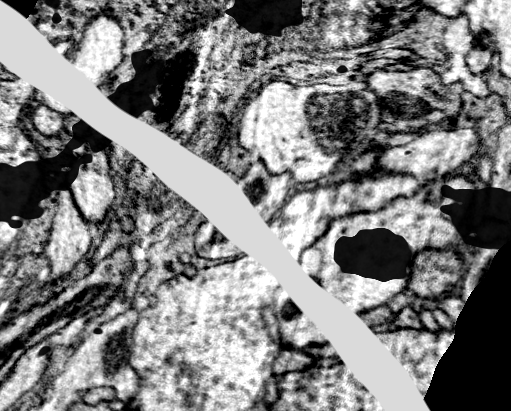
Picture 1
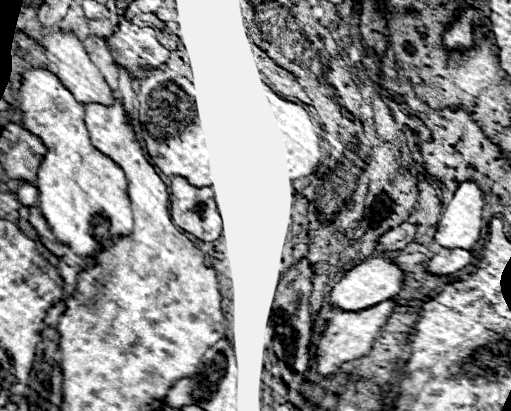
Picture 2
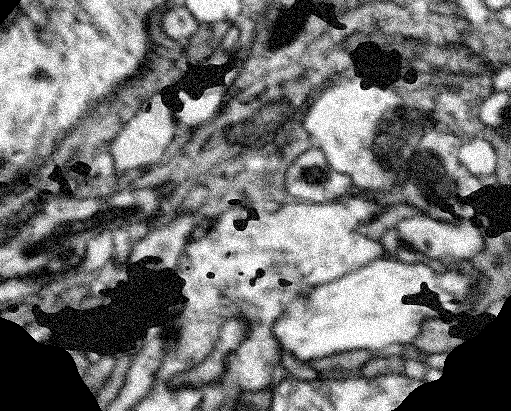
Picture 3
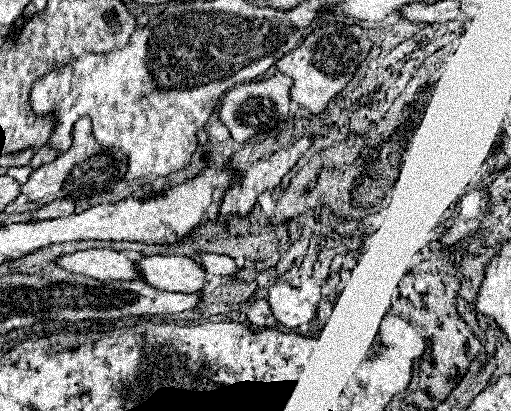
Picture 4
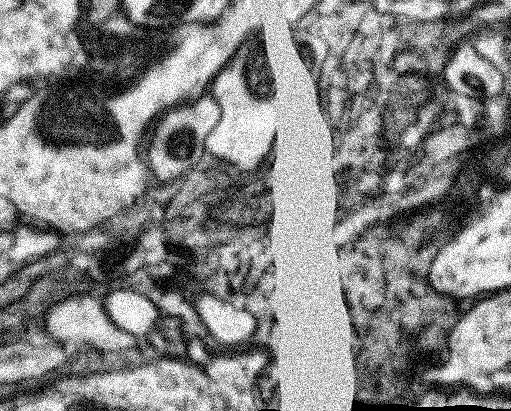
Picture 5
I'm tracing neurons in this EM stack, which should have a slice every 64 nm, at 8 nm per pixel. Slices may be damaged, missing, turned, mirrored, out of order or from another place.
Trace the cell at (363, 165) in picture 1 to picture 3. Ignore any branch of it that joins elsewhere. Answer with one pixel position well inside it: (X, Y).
(390, 241)

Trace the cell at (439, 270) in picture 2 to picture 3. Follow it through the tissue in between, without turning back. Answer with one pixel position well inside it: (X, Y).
(178, 22)

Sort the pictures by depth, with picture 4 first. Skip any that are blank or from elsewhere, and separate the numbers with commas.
4, 5, 2, 1, 3

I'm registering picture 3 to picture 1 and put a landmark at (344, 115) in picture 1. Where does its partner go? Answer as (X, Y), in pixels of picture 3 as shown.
(407, 138)

